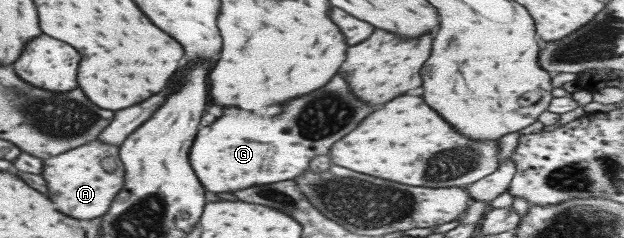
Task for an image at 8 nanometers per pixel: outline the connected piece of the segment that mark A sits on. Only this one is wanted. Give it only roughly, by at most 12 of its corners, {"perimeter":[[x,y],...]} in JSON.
{"perimeter":[[99,140],[47,158],[61,214],[105,215],[123,186],[117,146]]}

